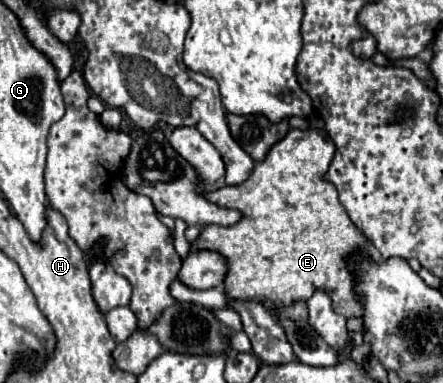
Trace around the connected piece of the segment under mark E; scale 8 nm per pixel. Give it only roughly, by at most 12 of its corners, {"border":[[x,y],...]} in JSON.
{"border":[[324,130],[286,134],[238,186],[242,212],[192,250],[228,258],[234,300],[330,292],[362,318],[348,258],[368,254],[324,180]]}

